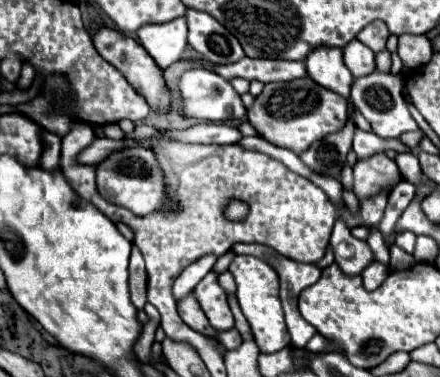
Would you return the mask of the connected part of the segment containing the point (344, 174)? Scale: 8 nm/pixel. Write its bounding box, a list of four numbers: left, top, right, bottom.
[341,152,401,200]

